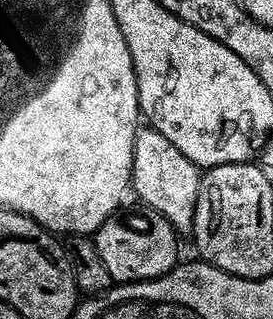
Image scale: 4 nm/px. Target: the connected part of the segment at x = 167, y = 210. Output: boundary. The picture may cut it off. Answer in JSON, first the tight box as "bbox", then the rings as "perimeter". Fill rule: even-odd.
{"bbox":[130,127,200,235],"perimeter":[[[143,127],[135,134],[133,143],[133,167],[131,168],[130,188],[144,201],[148,210],[162,215],[180,235],[191,233],[193,219],[197,211],[199,194],[200,166],[195,165],[161,131]]]}

